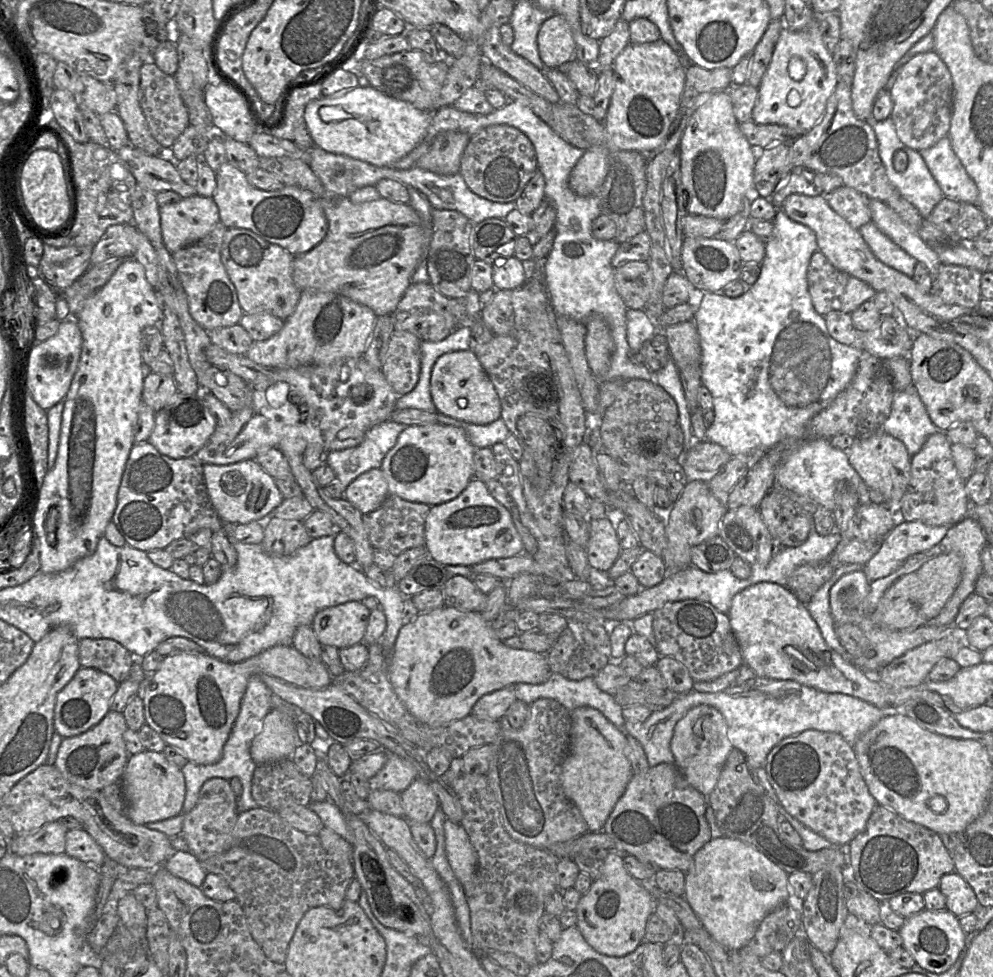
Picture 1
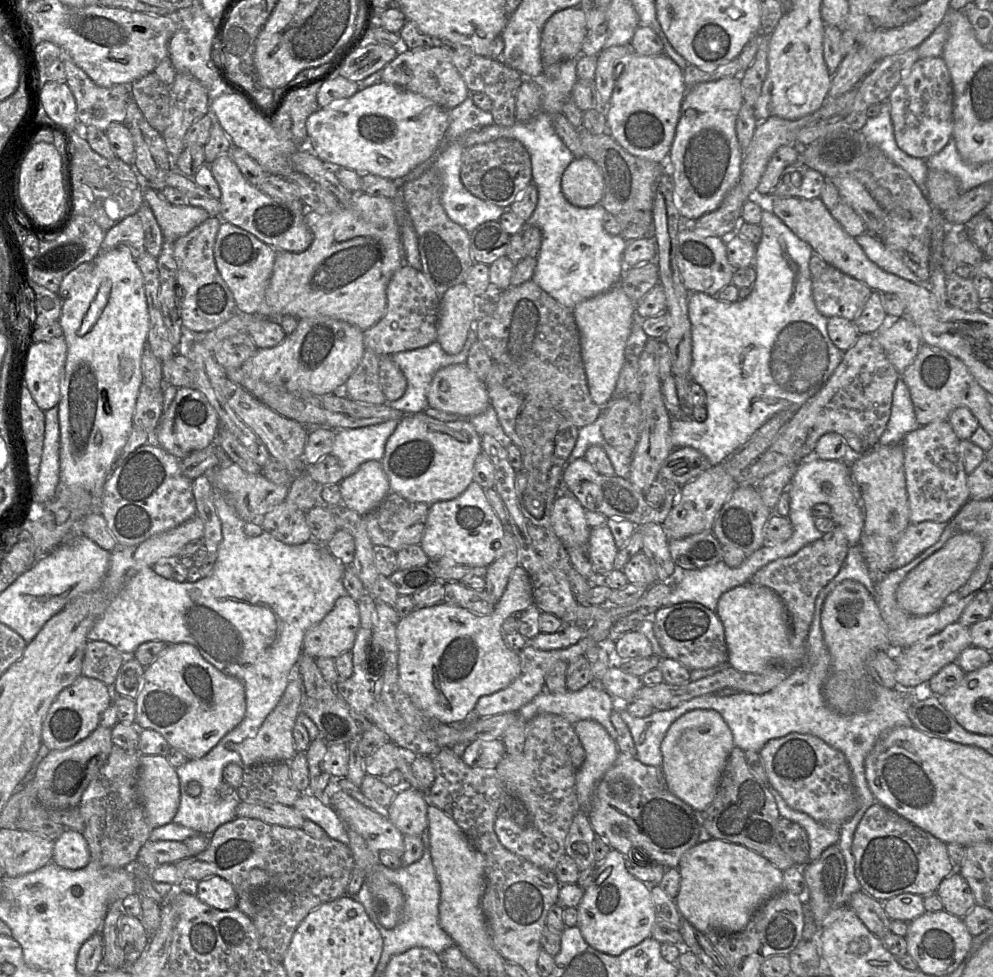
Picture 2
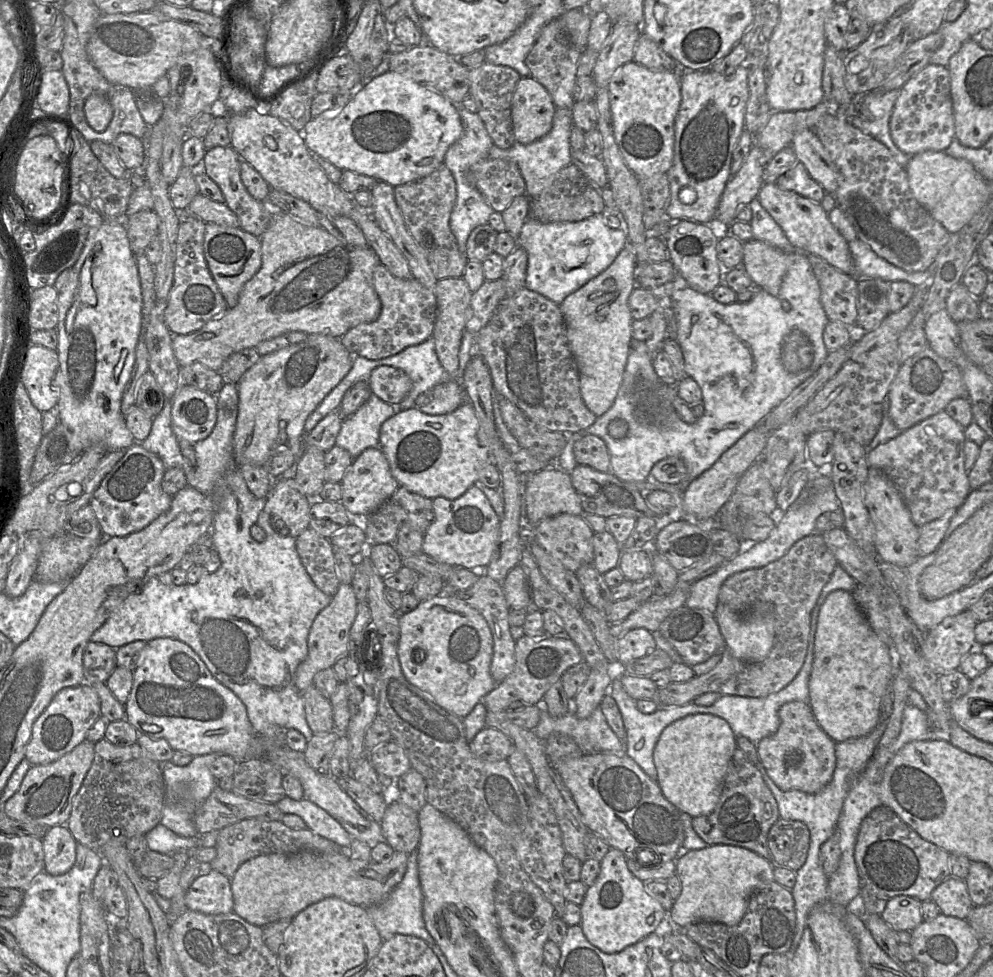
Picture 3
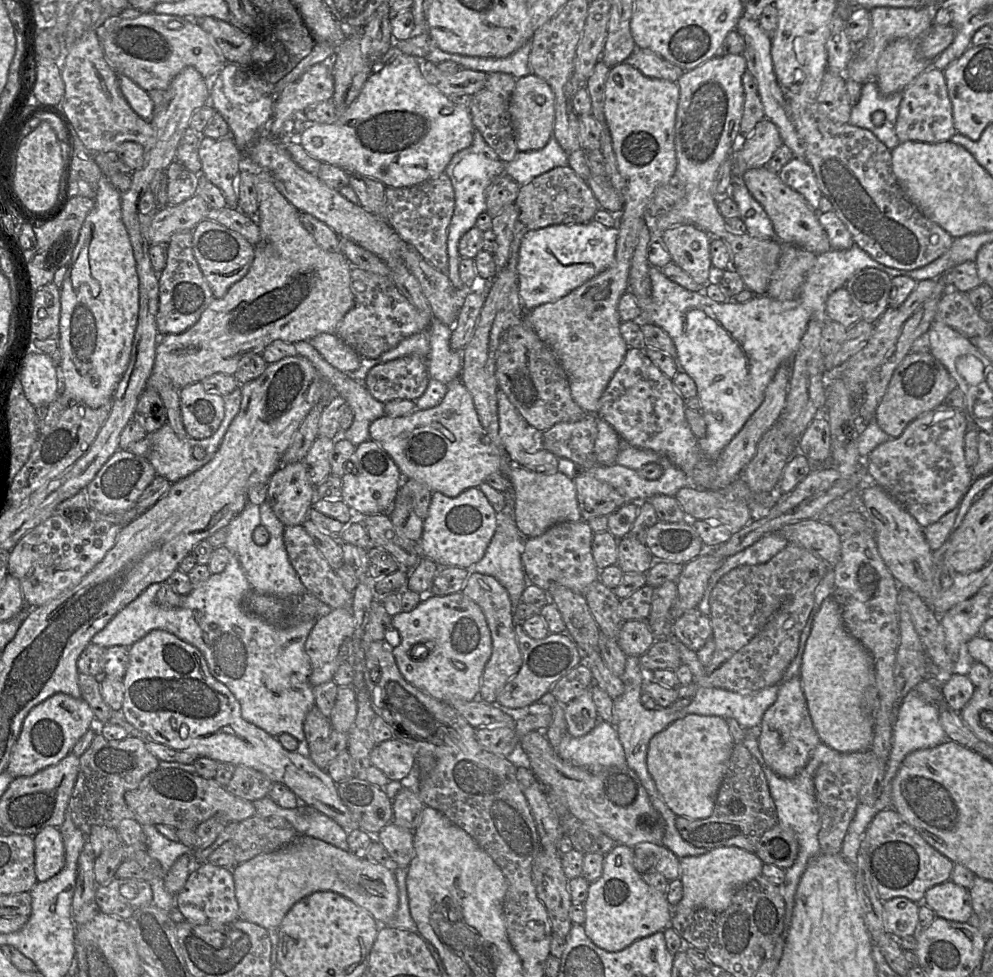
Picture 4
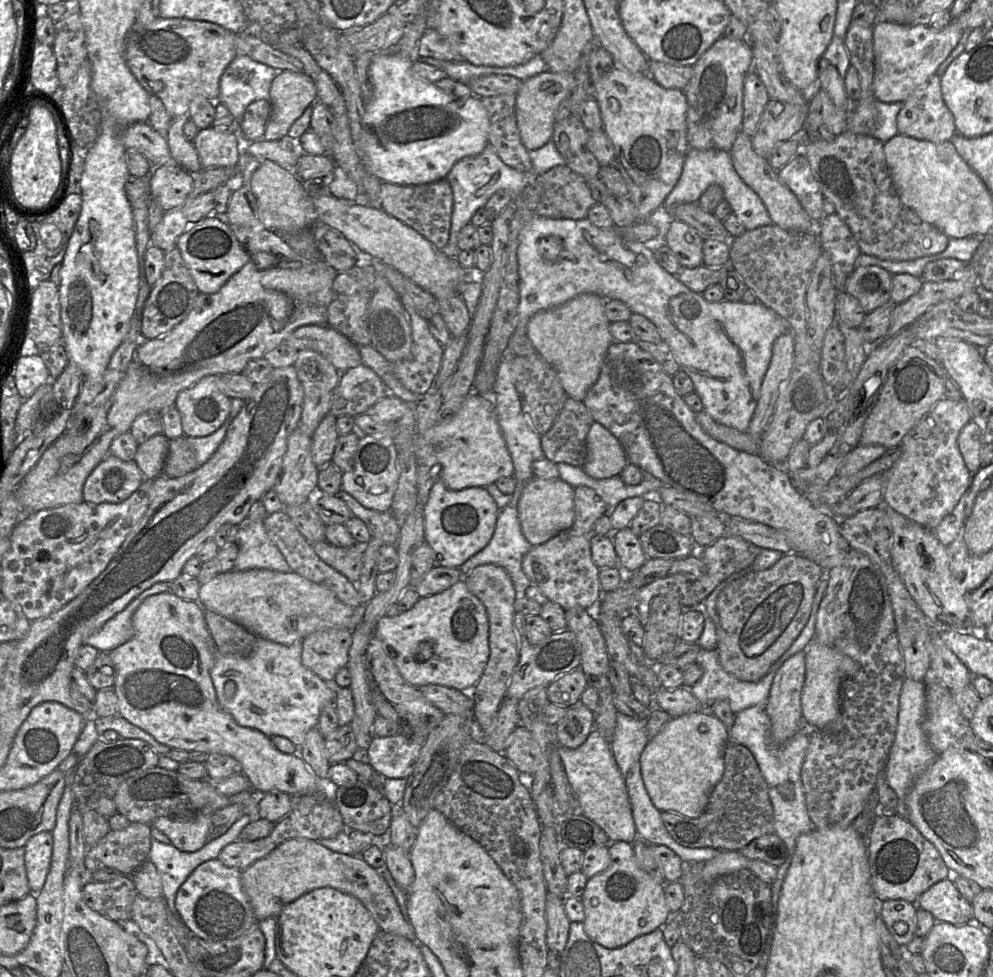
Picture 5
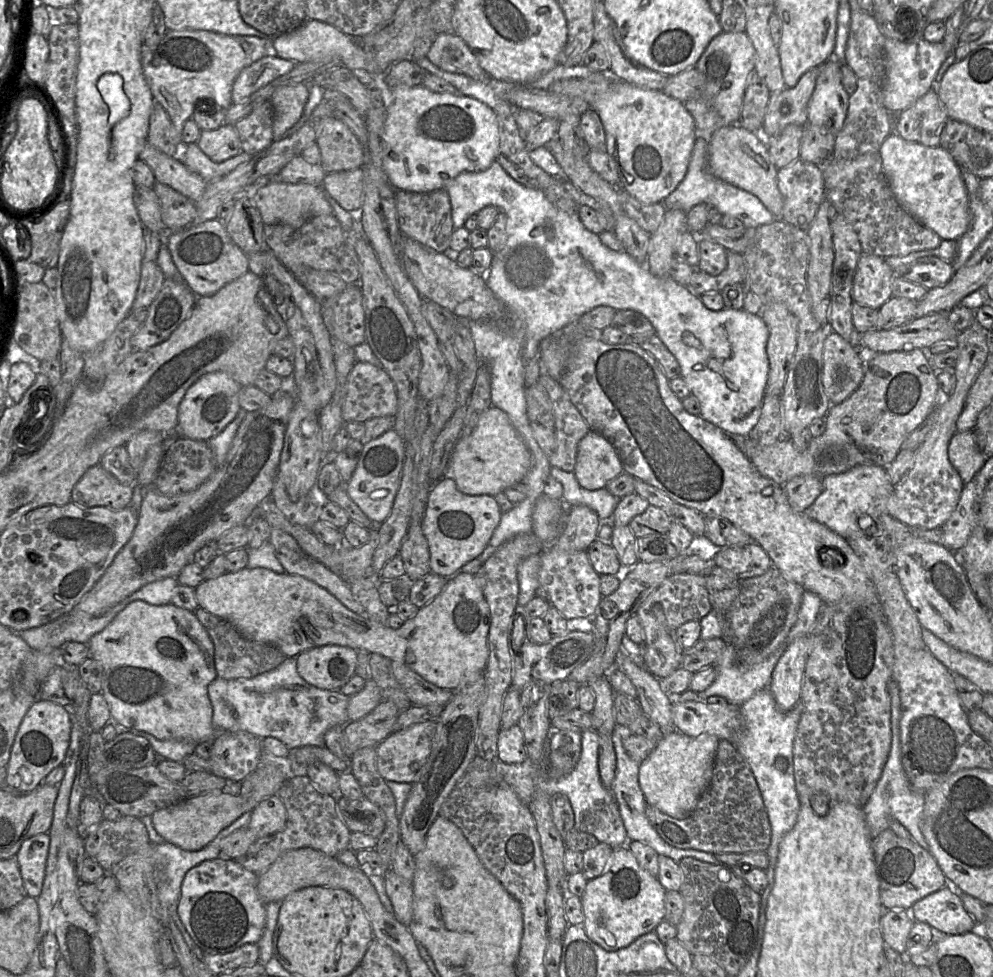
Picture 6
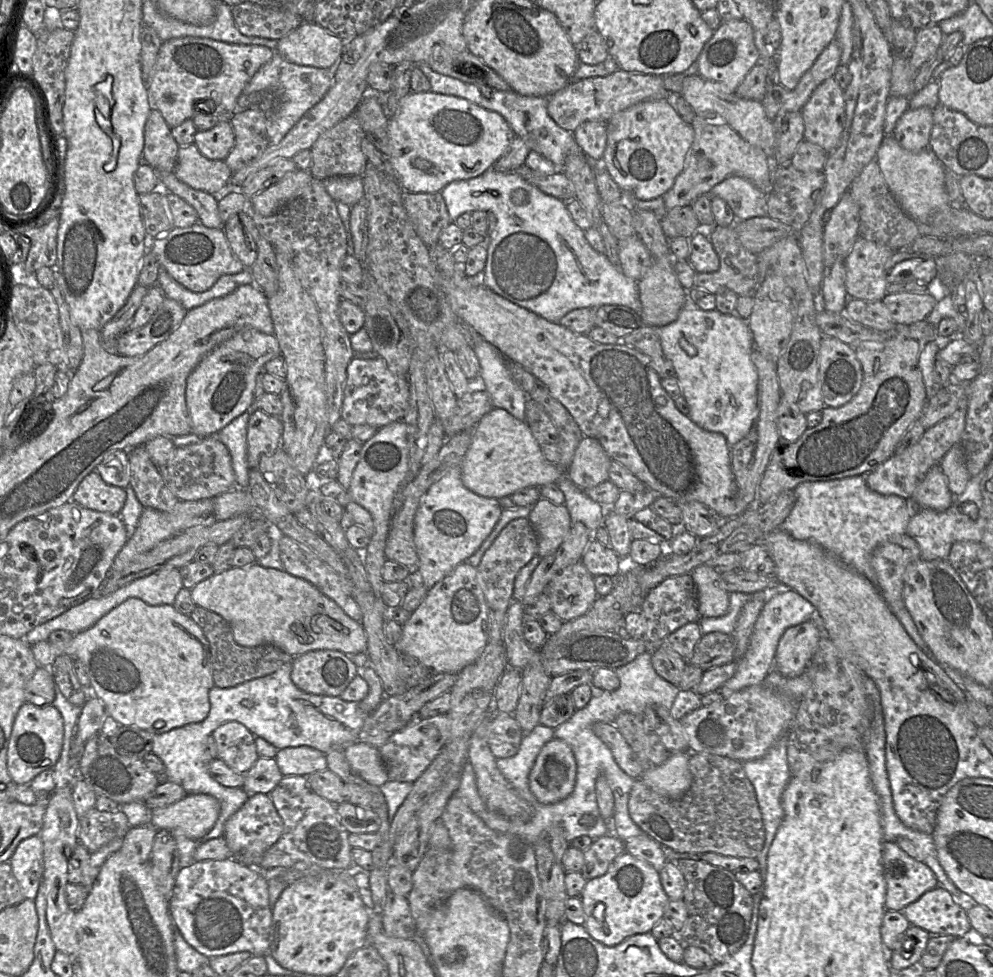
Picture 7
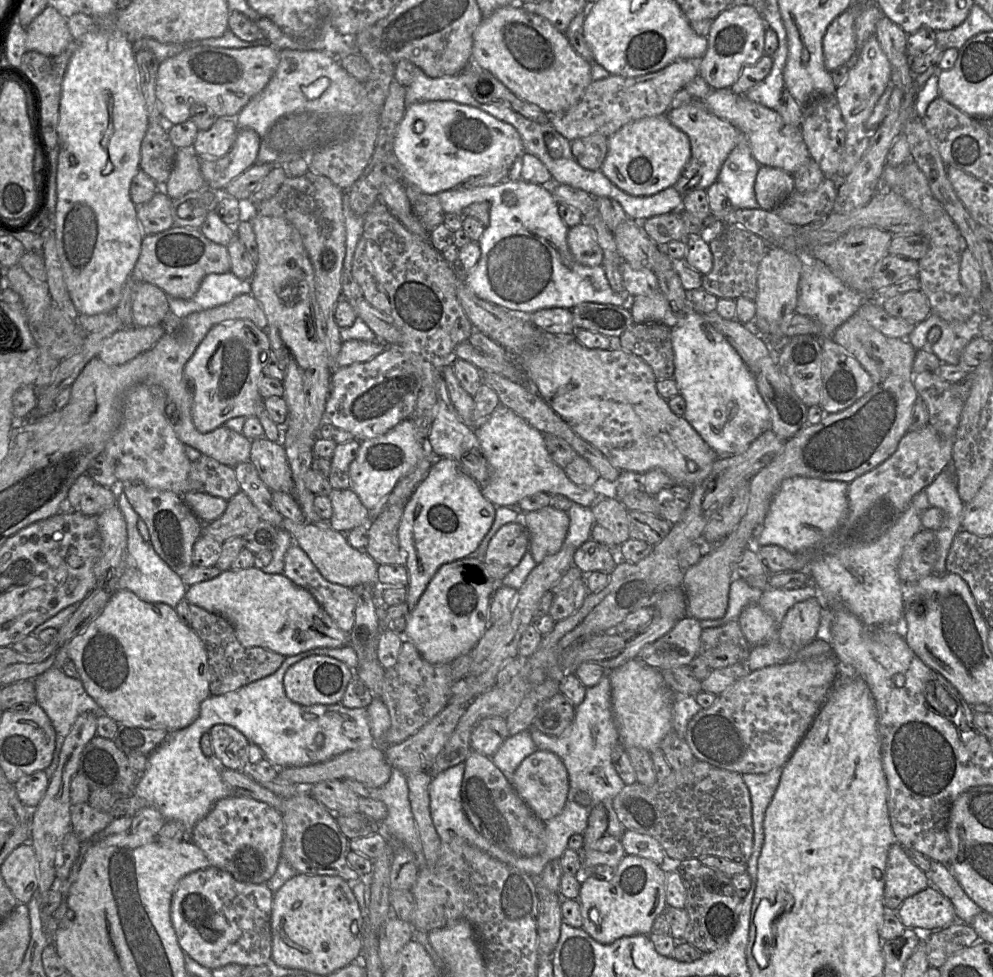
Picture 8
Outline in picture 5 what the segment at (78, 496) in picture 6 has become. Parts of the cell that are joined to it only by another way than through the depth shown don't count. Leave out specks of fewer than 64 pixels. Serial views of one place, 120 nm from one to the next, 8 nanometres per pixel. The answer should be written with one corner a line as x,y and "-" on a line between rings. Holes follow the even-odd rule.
108,454
89,474
83,486
88,504
121,503
142,484
144,476
135,460
123,461

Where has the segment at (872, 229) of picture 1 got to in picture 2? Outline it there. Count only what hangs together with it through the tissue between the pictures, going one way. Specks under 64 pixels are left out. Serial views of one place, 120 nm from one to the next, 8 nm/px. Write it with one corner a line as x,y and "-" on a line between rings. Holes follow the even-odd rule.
866,231
863,234
855,237
855,239
863,249
866,256
885,272
901,277
915,284
927,284
922,283
921,280
904,264
897,254
889,250
879,238
870,232

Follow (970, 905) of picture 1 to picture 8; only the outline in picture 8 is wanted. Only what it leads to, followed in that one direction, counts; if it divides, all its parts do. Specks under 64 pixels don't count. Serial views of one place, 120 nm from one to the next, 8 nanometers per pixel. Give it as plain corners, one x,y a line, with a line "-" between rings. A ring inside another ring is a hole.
932,886
905,899
897,915
905,928
916,932
944,929
957,921
950,899

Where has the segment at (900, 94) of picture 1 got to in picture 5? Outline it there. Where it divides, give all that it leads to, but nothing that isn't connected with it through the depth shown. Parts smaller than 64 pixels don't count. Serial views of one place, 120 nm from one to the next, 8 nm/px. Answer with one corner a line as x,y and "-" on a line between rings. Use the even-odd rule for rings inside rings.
937,74
931,76
903,103
897,116
897,129
901,135
940,144
951,141
957,134
953,114
942,97
940,80

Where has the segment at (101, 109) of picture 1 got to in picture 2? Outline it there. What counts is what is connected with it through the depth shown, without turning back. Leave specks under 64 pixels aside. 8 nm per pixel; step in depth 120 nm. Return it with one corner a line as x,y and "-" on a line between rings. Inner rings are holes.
64,56
63,63
66,84
76,101
80,129
93,126
106,132
111,122
124,123
127,105
132,97
129,86
100,87
69,57
-
94,109
102,109
103,117
94,117

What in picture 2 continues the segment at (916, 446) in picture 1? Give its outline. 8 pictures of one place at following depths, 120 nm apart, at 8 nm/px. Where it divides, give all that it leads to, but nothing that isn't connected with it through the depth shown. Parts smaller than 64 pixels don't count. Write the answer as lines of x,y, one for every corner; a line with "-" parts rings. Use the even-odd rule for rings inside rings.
899,376
892,395
890,418
877,446
900,444
908,433
920,426
916,420
909,389

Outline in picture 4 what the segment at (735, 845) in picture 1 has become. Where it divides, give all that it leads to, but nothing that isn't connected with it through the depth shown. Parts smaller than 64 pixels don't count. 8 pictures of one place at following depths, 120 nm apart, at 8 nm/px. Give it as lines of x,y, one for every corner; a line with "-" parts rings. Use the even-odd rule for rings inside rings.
718,847
710,849
703,855
681,858
680,880
683,886
683,896
673,907
672,914
688,914
693,909
699,908
724,911
740,887
762,875
763,864
755,853
738,847

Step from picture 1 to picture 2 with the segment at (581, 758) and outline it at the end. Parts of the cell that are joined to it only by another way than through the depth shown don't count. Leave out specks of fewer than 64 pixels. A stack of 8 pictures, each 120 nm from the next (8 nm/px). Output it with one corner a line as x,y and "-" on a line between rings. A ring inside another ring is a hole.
594,720
578,721
574,729
585,751
585,761
576,774
576,793
581,810
587,814
596,785
620,751
606,729

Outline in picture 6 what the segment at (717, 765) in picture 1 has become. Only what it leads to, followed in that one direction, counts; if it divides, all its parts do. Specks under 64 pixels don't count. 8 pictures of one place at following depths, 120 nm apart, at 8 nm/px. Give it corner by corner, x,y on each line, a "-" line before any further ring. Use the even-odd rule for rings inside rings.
678,730
664,734
639,768
639,785
647,803
676,819
689,817
711,782
719,742
709,734
691,737

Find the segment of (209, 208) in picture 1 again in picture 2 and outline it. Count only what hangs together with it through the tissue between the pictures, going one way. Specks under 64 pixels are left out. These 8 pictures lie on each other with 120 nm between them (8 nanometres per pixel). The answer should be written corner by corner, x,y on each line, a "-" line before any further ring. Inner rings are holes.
143,187
142,194
145,203
153,211
164,240
175,243
210,217
201,207
189,204
172,205
150,187

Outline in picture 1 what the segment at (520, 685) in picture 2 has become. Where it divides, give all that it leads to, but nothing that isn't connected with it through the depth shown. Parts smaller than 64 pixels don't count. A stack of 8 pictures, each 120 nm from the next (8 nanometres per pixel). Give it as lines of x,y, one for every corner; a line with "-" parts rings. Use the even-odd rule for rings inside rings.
507,686
478,699
471,714
478,719
503,721
507,710
516,700
514,687

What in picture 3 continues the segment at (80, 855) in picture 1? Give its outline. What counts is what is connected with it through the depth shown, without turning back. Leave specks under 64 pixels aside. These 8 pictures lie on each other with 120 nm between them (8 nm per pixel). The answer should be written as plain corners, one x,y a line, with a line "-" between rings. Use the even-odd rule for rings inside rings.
55,825
41,839
44,871
58,876
68,872
76,860
77,841
66,825

